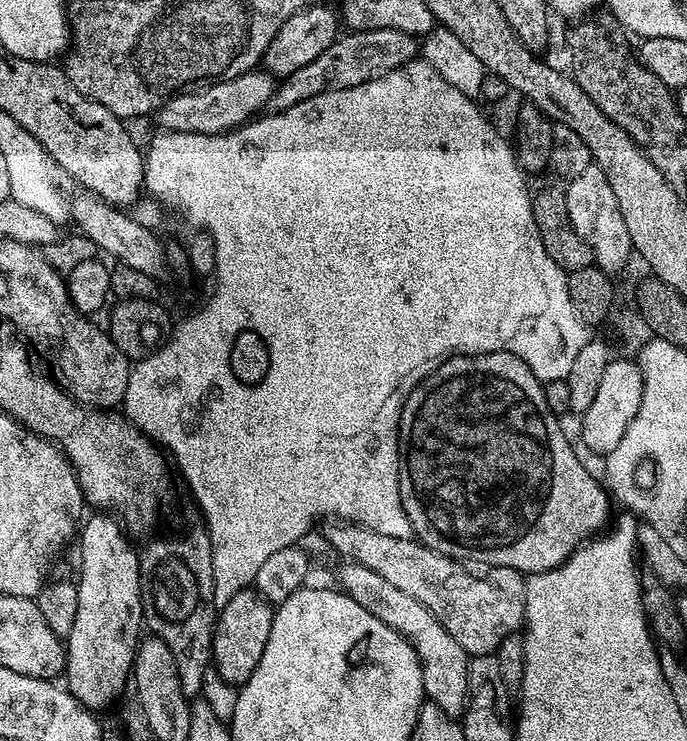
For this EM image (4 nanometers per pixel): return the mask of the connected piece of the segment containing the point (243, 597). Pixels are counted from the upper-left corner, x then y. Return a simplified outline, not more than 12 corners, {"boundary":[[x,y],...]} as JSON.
{"boundary":[[252,588],[223,604],[212,664],[239,686],[270,642],[273,605]]}

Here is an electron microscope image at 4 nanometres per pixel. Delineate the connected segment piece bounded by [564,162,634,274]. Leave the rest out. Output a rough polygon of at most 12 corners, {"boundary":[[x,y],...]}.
{"boundary":[[595,162],[564,197],[595,267],[622,271],[634,249],[618,198]]}

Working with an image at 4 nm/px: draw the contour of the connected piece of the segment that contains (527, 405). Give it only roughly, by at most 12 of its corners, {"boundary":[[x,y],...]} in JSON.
{"boundary":[[514,354],[400,415],[415,539],[531,574],[609,523]]}

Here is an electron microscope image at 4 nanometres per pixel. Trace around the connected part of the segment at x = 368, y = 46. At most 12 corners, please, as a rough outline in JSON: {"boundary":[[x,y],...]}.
{"boundary":[[352,30],[283,77],[267,111],[417,59],[402,30]]}

